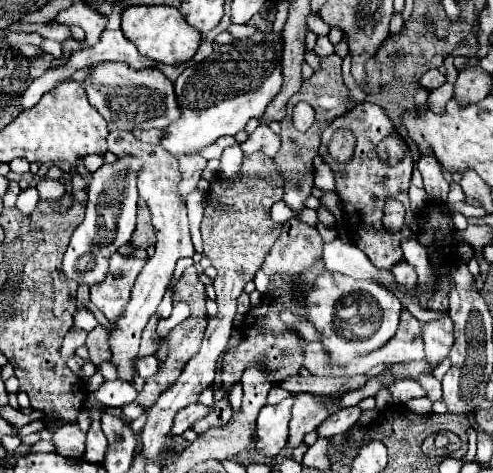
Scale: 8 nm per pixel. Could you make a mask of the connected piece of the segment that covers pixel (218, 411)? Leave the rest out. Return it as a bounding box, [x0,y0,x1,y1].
[192,399,232,434]

